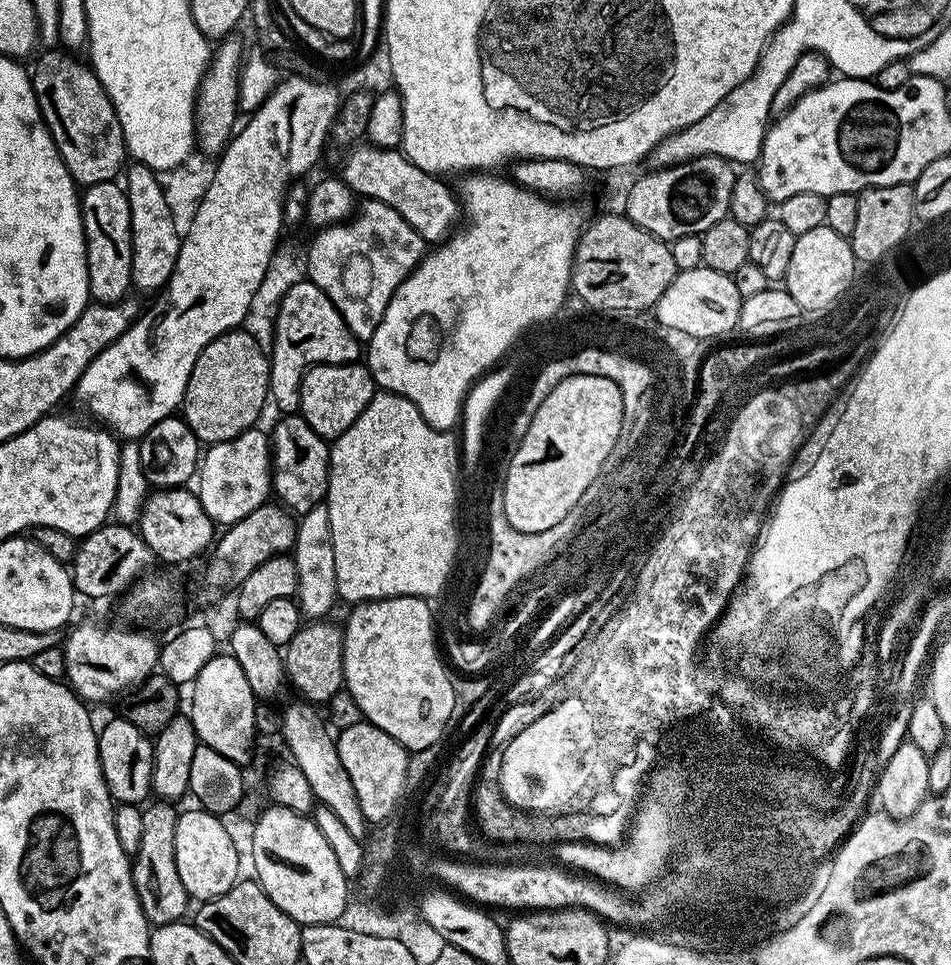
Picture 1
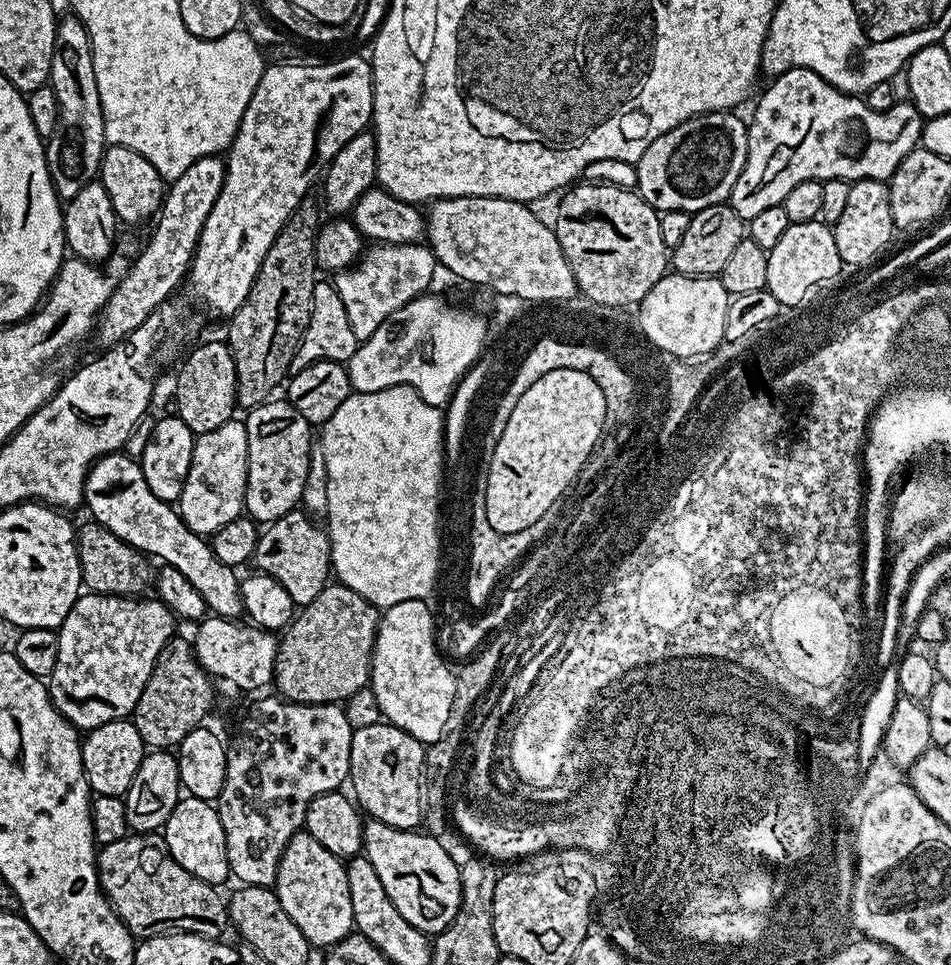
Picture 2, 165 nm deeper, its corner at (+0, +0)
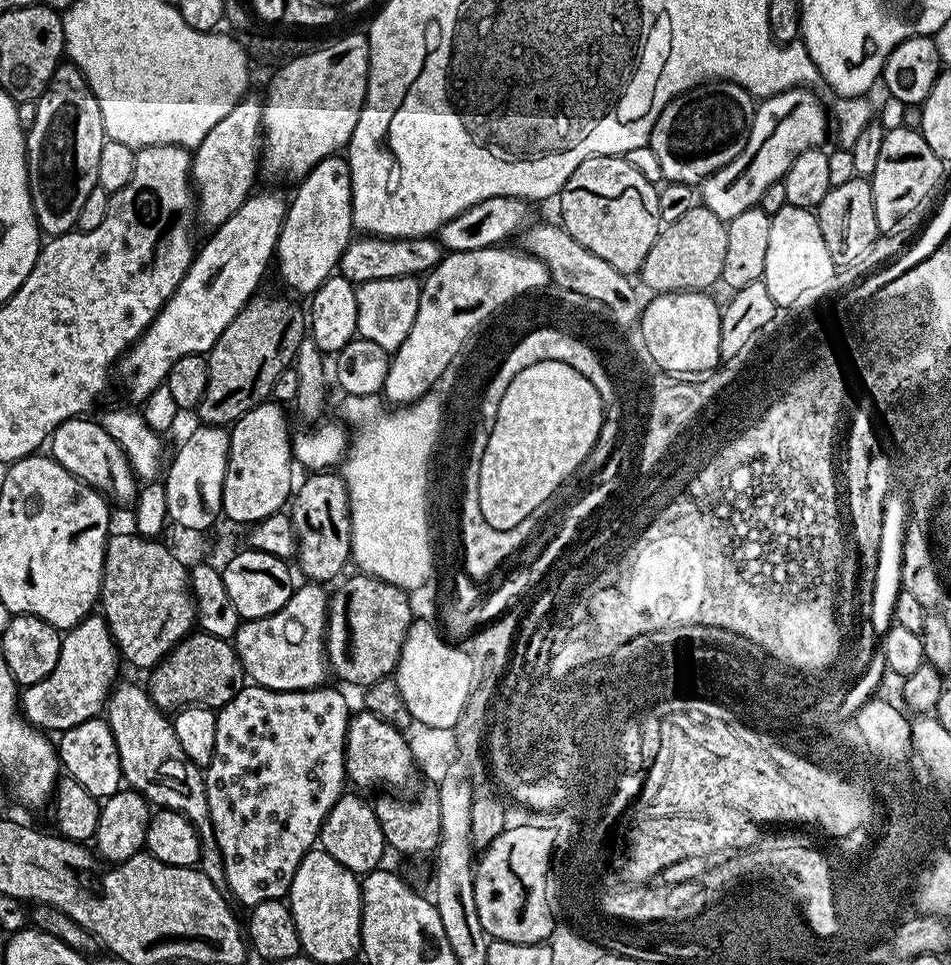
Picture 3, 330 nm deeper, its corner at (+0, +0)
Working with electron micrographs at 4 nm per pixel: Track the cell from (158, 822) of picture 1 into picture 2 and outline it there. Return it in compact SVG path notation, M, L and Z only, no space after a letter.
M156 832L129 834L118 842L110 842L99 849L96 871L100 874L100 889L108 897L112 908L122 918L128 931L136 938L162 936L171 931L190 932L193 936L219 937L220 931L229 927L228 906L225 897L220 897L215 887L202 878L194 878L170 854L163 835Z

